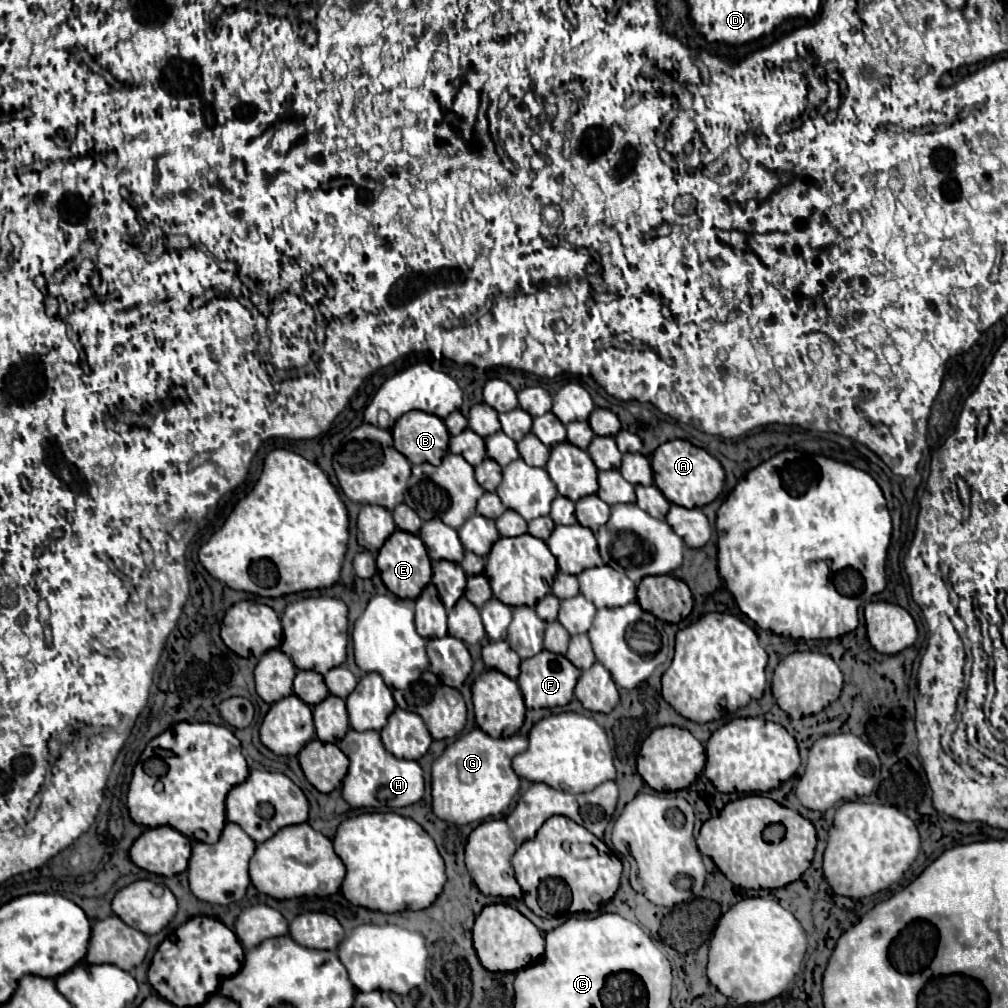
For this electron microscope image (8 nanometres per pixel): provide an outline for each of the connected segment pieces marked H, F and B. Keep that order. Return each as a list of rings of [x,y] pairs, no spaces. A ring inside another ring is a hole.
[[[350,730],[338,746],[350,760],[350,768],[342,784],[342,796],[350,806],[402,808],[402,806],[416,804],[424,796],[424,778],[422,778],[420,764],[416,760],[400,760],[392,756],[384,748],[378,732]]]
[[[542,650],[536,656],[528,658],[522,662],[520,666],[520,678],[518,678],[518,686],[522,690],[526,708],[554,708],[554,706],[566,706],[572,700],[572,692],[576,686],[576,680],[580,676],[580,672],[576,672],[576,668],[572,668],[572,664],[568,664],[568,658]]]
[[[406,412],[396,420],[392,436],[396,450],[412,464],[440,464],[442,456],[448,452],[450,434],[446,424],[426,412]]]

